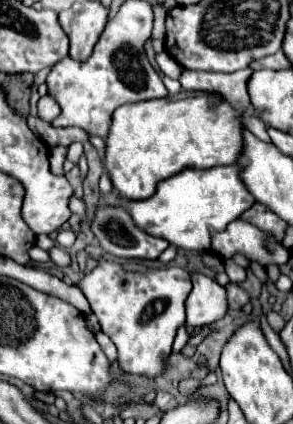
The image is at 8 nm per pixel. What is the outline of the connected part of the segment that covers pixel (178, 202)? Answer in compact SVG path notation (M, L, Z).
M235 165L211 167L211 169L185 169L175 177L163 179L157 185L153 197L143 201L117 199L117 195L105 195L103 203L125 209L135 225L147 235L161 237L171 245L185 251L209 251L211 231L223 231L231 221L239 219L245 209L251 207L255 197L245 189Z

